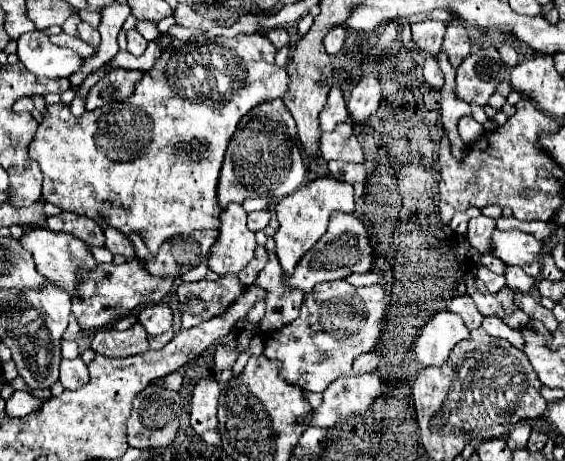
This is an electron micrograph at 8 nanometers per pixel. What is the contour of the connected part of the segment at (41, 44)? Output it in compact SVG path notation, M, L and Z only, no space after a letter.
M42 30L26 32L18 38L18 58L28 72L44 78L68 78L76 72L84 58L68 48L60 48L50 42L50 36Z

